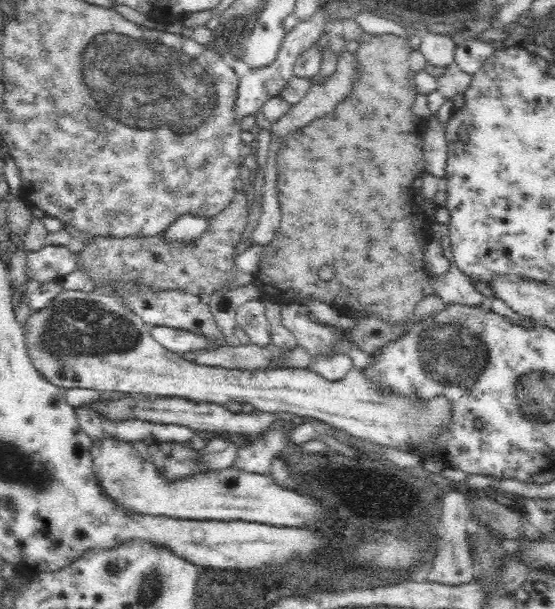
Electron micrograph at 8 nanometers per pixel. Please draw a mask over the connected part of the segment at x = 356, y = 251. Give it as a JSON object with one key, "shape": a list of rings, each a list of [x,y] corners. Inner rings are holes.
{"shape":[[[363,31],[357,40],[349,46],[353,53],[356,70],[352,70],[351,83],[345,98],[339,100],[328,114],[317,118],[308,126],[293,130],[279,141],[280,146],[275,158],[276,180],[274,180],[274,190],[276,190],[276,204],[278,204],[278,212],[280,212],[280,222],[278,222],[278,229],[270,242],[262,245],[262,250],[260,250],[258,260],[256,260],[258,270],[252,278],[252,284],[259,292],[274,296],[274,300],[282,302],[283,305],[296,303],[310,306],[315,303],[322,303],[342,314],[353,317],[360,323],[376,319],[382,324],[388,325],[388,327],[400,327],[405,326],[412,320],[412,314],[422,300],[432,296],[439,297],[434,277],[426,269],[424,263],[424,245],[428,243],[428,239],[424,238],[422,222],[414,220],[414,212],[412,212],[411,198],[414,195],[412,181],[419,175],[424,175],[423,154],[426,147],[424,138],[426,132],[425,120],[414,112],[414,102],[416,102],[416,94],[419,92],[415,81],[416,73],[410,68],[408,62],[410,52],[413,49],[409,43],[409,38],[404,38],[400,34],[371,35],[366,31]],[[324,262],[335,262],[337,265],[338,273],[332,281],[324,281],[319,276],[320,266]]]}

